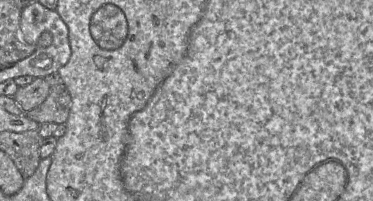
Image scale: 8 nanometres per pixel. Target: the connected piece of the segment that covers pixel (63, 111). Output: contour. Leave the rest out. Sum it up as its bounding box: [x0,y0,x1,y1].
[25,82,71,124]

